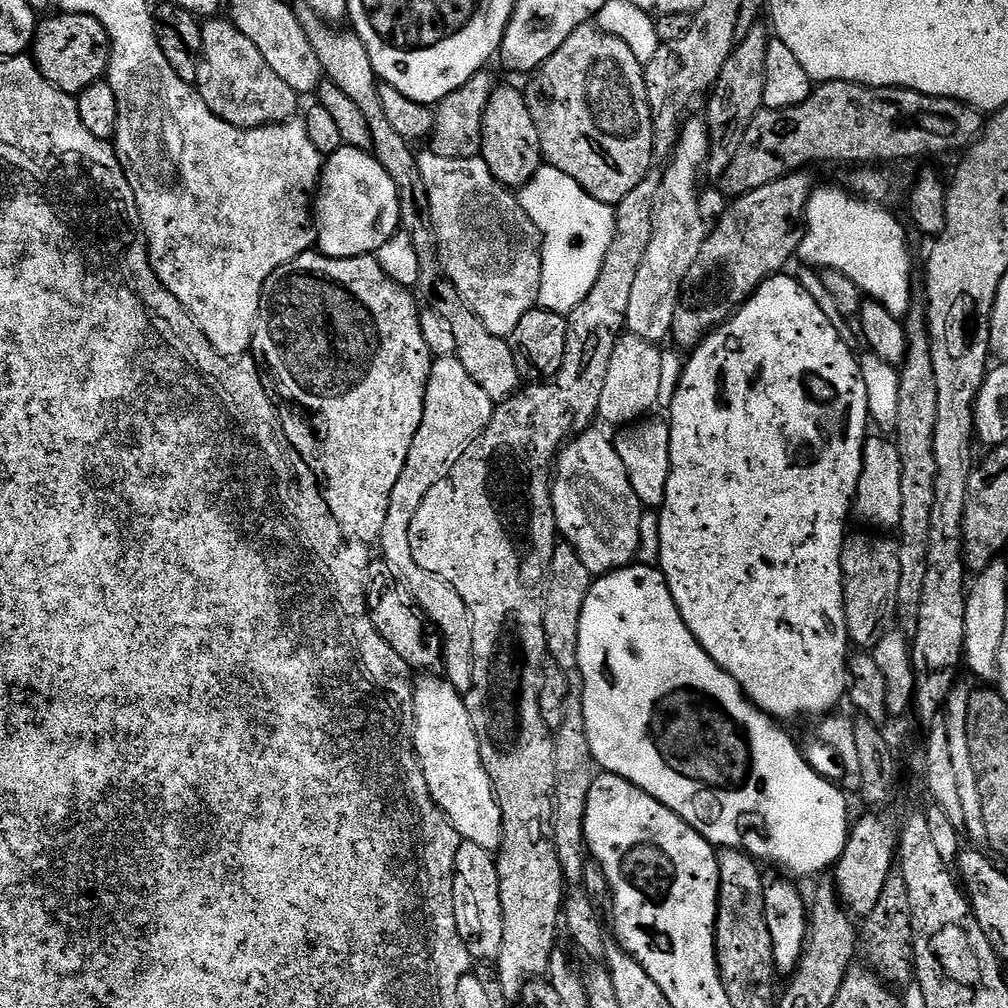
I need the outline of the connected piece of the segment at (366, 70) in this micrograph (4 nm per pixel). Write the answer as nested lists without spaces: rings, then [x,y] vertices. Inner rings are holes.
[[[307,4],[297,5],[295,7],[297,18],[304,28],[306,37],[312,44],[316,56],[322,66],[325,77],[340,90],[345,91],[354,104],[365,116],[365,121],[369,125],[371,136],[371,152],[375,159],[382,163],[383,169],[393,179],[398,190],[399,202],[402,206],[408,204],[420,204],[426,206],[429,198],[426,195],[426,188],[423,185],[421,171],[418,170],[417,153],[412,152],[413,148],[409,141],[406,141],[400,134],[396,134],[387,121],[386,114],[383,111],[382,100],[380,96],[380,82],[370,61],[369,51],[366,50],[365,43],[354,30],[336,30],[333,25],[326,23]]]

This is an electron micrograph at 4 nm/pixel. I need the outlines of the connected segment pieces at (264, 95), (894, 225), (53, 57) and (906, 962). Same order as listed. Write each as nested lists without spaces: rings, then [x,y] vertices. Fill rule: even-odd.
[[[231,19],[212,20],[203,25],[203,30],[195,87],[218,118],[235,128],[264,128],[267,124],[282,124],[297,115],[298,93],[282,82],[266,64],[258,46],[250,42]]]
[[[820,188],[813,191],[804,207],[804,237],[800,243],[799,259],[817,270],[833,268],[846,274],[857,284],[865,297],[877,300],[890,314],[898,318],[908,315],[914,303],[912,297],[912,256],[908,253],[908,240],[904,228],[887,212],[887,207],[862,200],[851,191],[840,188]]]
[[[61,11],[60,16],[48,16],[39,21],[30,47],[30,55],[46,82],[58,90],[77,97],[86,86],[101,83],[107,77],[112,62],[112,40],[106,26],[98,18]]]
[[[898,874],[889,876],[882,886],[882,898],[869,916],[863,917],[858,932],[858,944],[862,956],[868,959],[867,967],[889,986],[907,986],[914,980],[914,957],[912,955],[912,915],[910,894],[906,894],[906,882]]]

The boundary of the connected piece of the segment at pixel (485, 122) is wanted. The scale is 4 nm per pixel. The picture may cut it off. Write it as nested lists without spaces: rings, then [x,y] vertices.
[[[493,87],[490,102],[486,102],[486,114],[482,118],[481,160],[490,166],[490,174],[506,187],[519,190],[528,184],[530,178],[542,167],[538,126],[530,118],[527,95],[516,88]]]

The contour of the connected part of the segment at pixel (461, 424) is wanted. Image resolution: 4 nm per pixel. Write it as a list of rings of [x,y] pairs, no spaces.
[[[437,355],[433,359],[424,395],[422,422],[418,426],[418,434],[414,434],[406,466],[402,466],[402,474],[398,474],[398,482],[394,482],[390,506],[386,510],[386,522],[382,525],[378,541],[378,547],[384,551],[382,559],[392,571],[393,577],[438,633],[444,654],[443,675],[454,686],[454,690],[461,694],[468,692],[474,682],[472,615],[470,610],[466,610],[466,602],[462,602],[462,594],[458,594],[458,590],[454,590],[450,582],[428,574],[426,570],[422,570],[422,566],[409,559],[405,528],[410,528],[410,522],[414,522],[414,514],[418,514],[422,498],[426,498],[429,490],[448,475],[456,459],[484,433],[486,426],[492,421],[493,407],[490,394],[486,394],[486,390],[482,390],[482,386],[478,386],[478,382],[474,382],[470,374],[466,374],[466,366],[462,366],[456,355]]]

